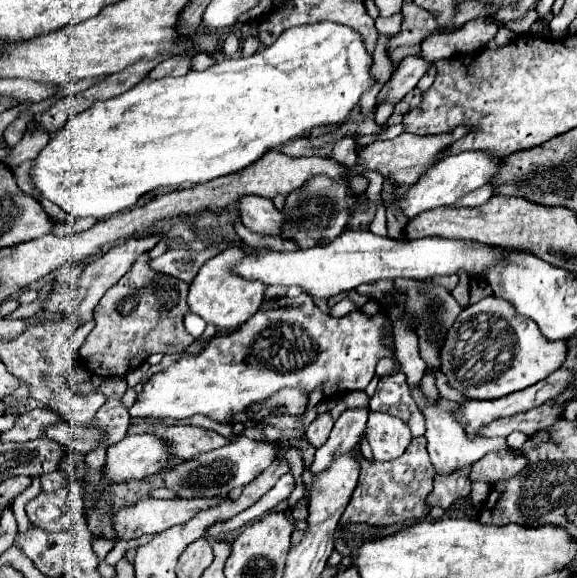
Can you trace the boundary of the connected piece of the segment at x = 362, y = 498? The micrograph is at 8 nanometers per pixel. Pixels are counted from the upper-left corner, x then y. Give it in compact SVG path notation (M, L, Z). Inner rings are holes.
M413 438L409 448L405 450L403 456L399 456L397 460L391 462L367 462L363 456L359 456L361 460L361 476L359 476L359 484L351 496L351 502L347 506L347 510L341 516L341 526L345 524L369 524L369 526L391 526L391 524L403 524L409 520L421 520L425 516L429 516L429 506L427 506L427 496L433 490L433 464L429 462L429 454L425 450L427 442L425 438Z

